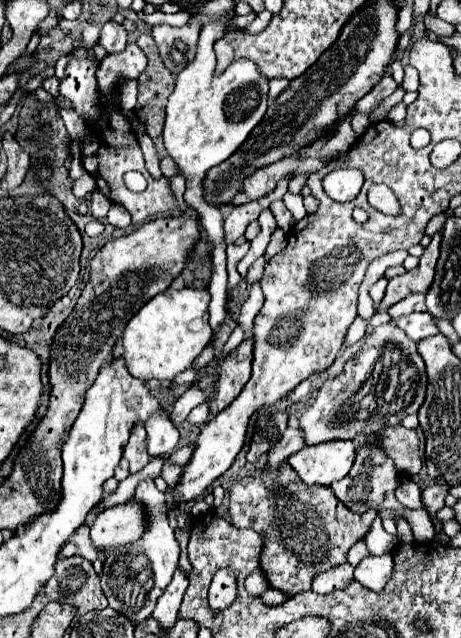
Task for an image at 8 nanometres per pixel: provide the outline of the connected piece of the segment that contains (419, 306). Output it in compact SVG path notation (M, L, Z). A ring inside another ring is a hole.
M408 295L408 297L404 297L400 303L396 303L396 305L392 305L388 309L388 315L390 315L390 321L394 323L398 317L404 317L404 315L410 315L410 313L416 313L416 311L426 311L424 295Z

